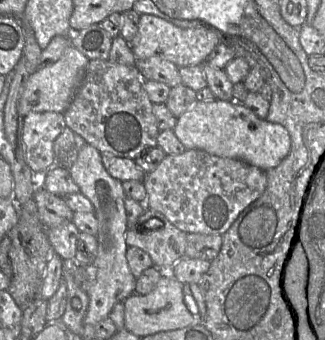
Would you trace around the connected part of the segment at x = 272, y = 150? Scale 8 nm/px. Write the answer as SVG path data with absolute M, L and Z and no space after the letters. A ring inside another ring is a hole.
M197 101L177 118L173 132L186 150L201 150L218 157L237 159L263 171L277 167L291 147L290 136L282 125L258 118L235 101Z

